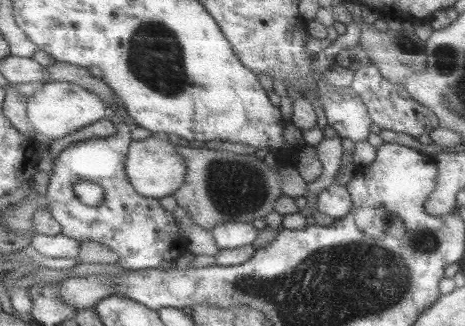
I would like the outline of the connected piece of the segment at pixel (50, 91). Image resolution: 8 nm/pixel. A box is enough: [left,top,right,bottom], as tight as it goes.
[28,82,110,143]

